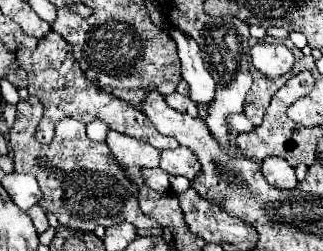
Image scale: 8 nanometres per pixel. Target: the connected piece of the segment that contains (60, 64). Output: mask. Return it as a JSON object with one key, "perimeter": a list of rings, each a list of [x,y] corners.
{"perimeter":[[[48,32],[34,50],[16,50],[16,60],[18,64],[26,70],[28,74],[28,92],[32,96],[38,96],[44,104],[44,116],[36,128],[36,140],[42,144],[50,144],[54,138],[54,124],[66,116],[76,118],[84,124],[100,118],[108,122],[112,130],[118,130],[122,134],[128,134],[132,138],[138,138],[158,150],[164,148],[176,148],[178,142],[174,138],[162,136],[158,130],[154,130],[154,124],[148,120],[148,116],[130,106],[126,100],[116,98],[114,94],[104,92],[98,88],[94,82],[90,82],[84,72],[80,70],[78,62],[72,56],[72,46],[62,38],[58,32]]]}

